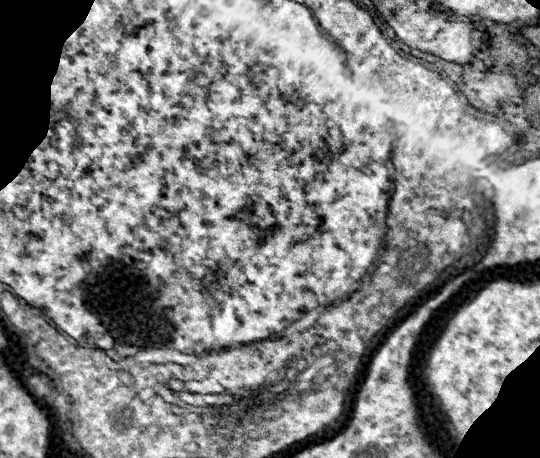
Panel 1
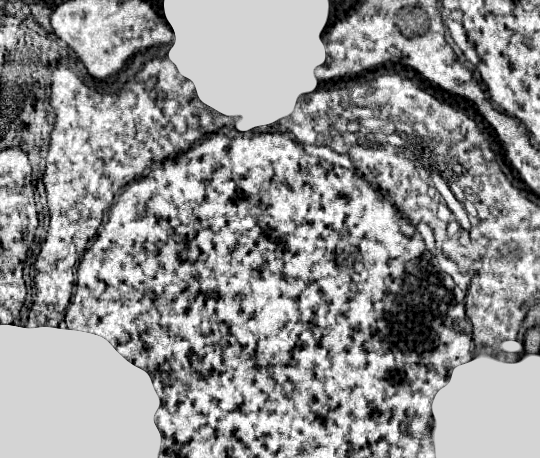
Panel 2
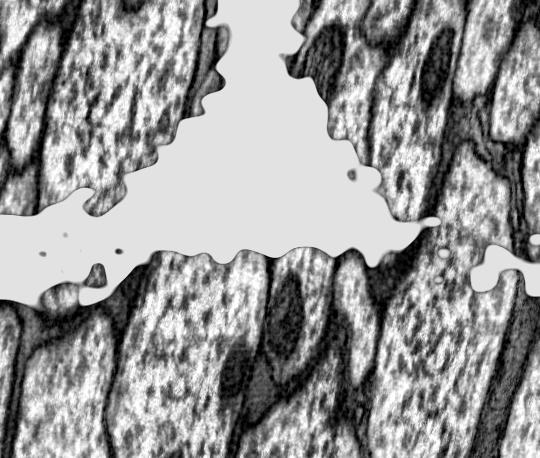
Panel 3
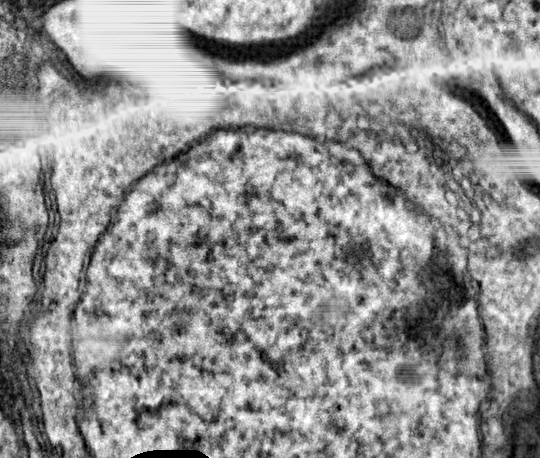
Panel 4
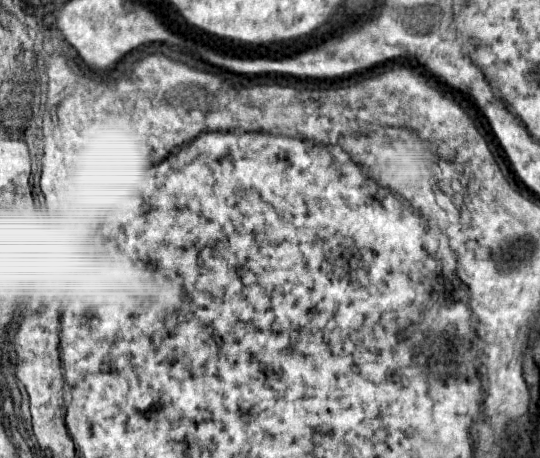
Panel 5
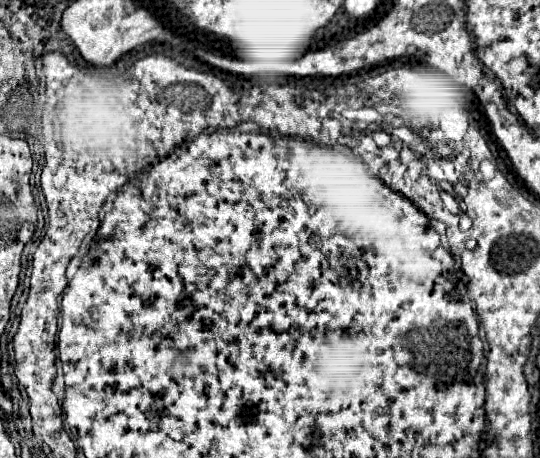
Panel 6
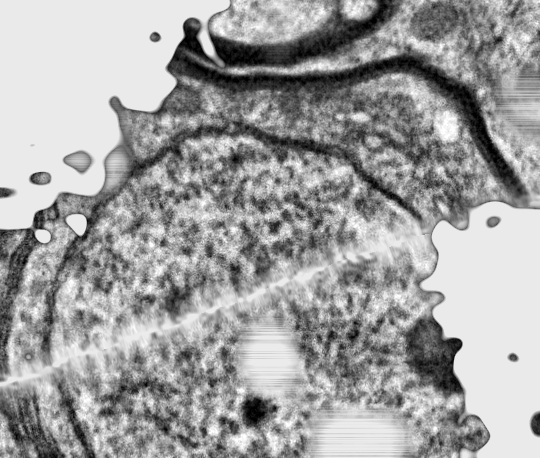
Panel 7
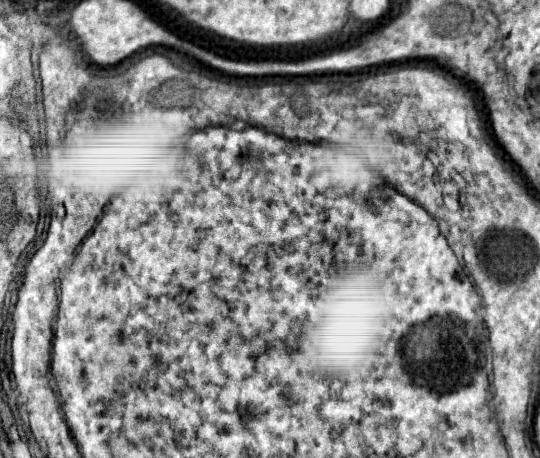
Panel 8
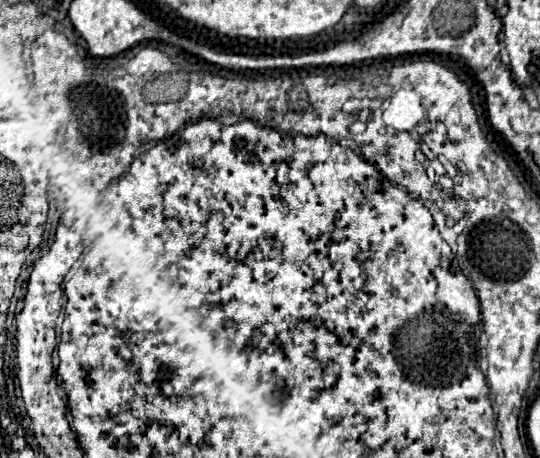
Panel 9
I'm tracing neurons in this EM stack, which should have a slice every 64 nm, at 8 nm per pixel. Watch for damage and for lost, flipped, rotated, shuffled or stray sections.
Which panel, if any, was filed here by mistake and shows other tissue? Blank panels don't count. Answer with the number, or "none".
3

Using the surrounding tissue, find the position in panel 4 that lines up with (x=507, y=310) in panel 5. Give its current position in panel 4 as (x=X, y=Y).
(x=518, y=308)

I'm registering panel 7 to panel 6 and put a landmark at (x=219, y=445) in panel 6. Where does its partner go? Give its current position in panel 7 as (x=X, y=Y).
(x=227, y=442)

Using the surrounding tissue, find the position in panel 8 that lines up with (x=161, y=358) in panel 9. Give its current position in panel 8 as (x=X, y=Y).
(x=155, y=352)

